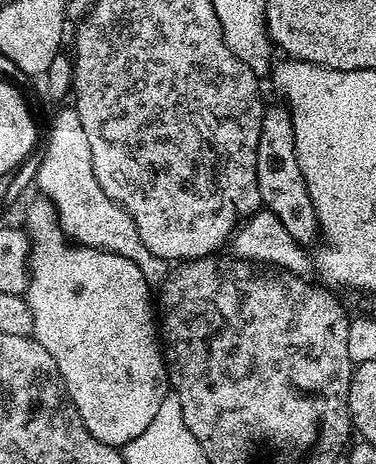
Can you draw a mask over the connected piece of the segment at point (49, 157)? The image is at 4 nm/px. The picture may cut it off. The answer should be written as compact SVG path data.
M75 107L62 109L52 120L48 142L36 170L39 193L51 202L56 210L57 222L71 241L95 250L110 251L137 264L150 288L159 287L168 276L170 264L167 259L154 256L141 237L133 218L116 202L110 200L94 176L90 140L83 131Z

